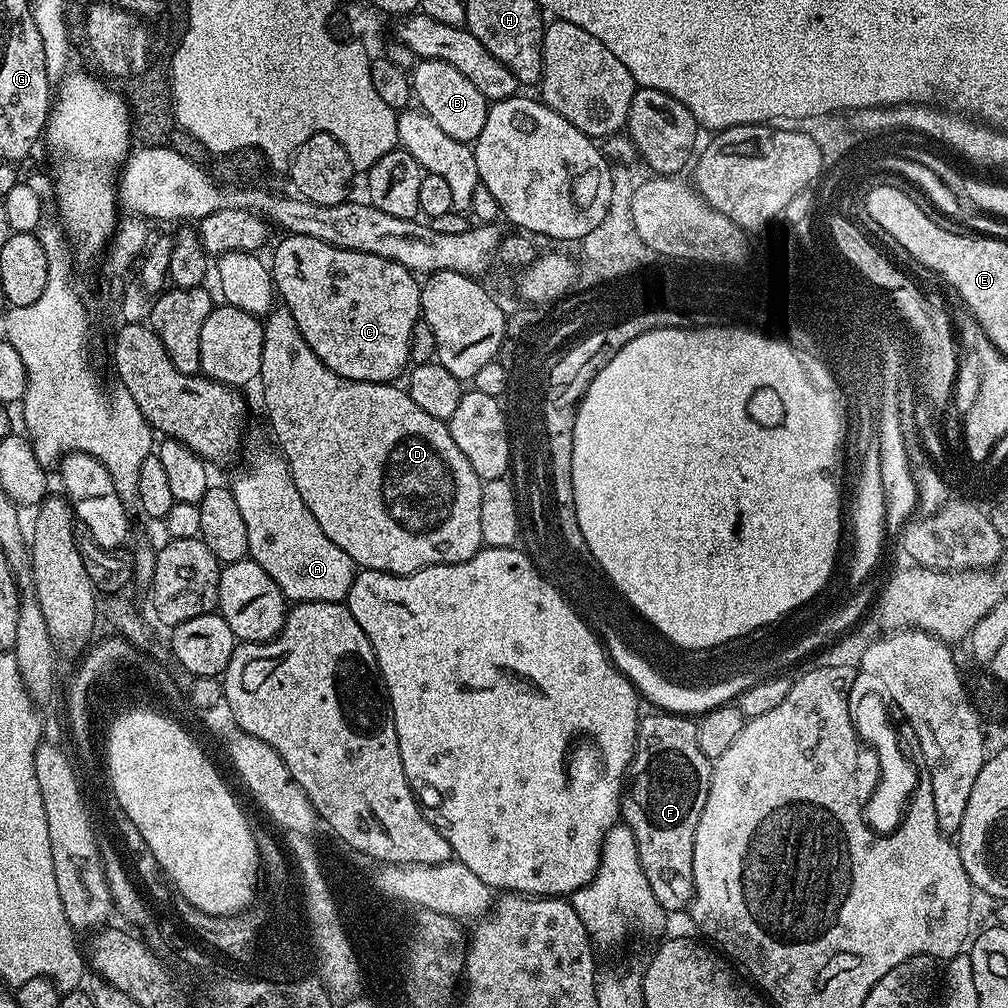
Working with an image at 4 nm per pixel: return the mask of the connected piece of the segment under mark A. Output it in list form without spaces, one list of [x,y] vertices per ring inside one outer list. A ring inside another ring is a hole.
[[[272,448],[246,449],[244,465],[230,481],[232,497],[238,502],[238,514],[246,524],[248,556],[270,574],[285,601],[335,604],[347,601],[357,565],[352,563],[346,550],[338,550],[338,546],[322,534],[322,528],[314,522],[314,514],[306,510],[306,502],[302,502],[294,486],[283,455]]]

